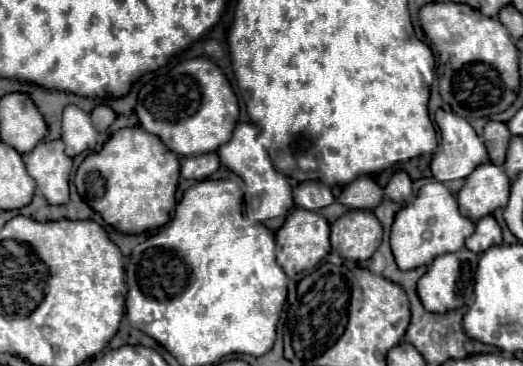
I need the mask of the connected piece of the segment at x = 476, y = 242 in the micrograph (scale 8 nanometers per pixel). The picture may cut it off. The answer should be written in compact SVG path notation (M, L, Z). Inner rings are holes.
M490 214L476 222L474 234L466 238L466 248L470 248L476 254L478 252L482 254L484 250L488 250L494 244L502 244L502 228L498 226L496 218Z

